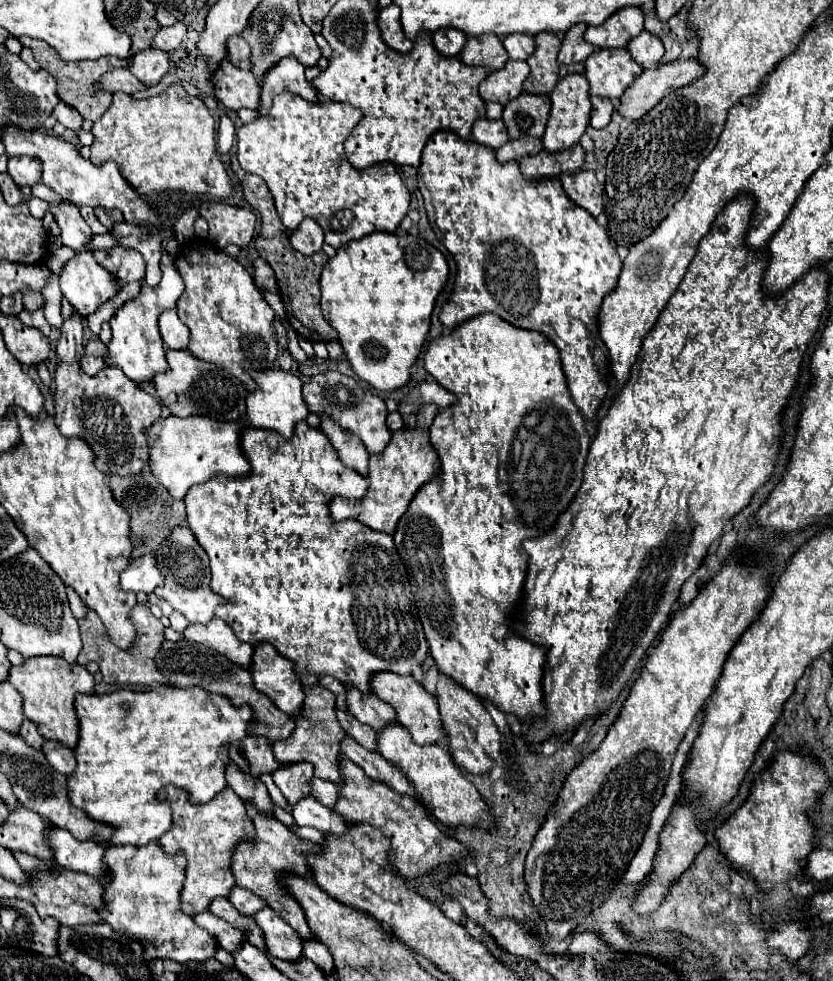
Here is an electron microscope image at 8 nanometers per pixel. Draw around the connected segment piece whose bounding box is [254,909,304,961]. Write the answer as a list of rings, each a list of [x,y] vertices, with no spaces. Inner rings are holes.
[[[262,909],[254,919],[264,931],[270,955],[282,961],[300,961],[304,941],[278,913],[274,913],[274,909]]]

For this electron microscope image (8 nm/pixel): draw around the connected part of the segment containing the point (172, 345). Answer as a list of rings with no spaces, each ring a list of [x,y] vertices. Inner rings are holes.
[[[170,309],[160,317],[160,335],[166,349],[186,349],[190,329],[178,319],[176,309]]]

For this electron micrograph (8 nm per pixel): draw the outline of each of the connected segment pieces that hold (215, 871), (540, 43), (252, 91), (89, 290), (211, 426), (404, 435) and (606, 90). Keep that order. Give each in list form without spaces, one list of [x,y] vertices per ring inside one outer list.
[[[166,787],[166,795],[162,793],[160,799],[170,803],[174,817],[170,831],[166,837],[160,837],[160,843],[166,853],[184,851],[188,859],[186,881],[182,889],[182,909],[188,915],[204,913],[216,897],[228,897],[230,889],[236,887],[236,879],[232,875],[232,857],[242,841],[252,841],[256,837],[252,821],[246,815],[242,799],[228,787],[204,805],[188,803],[188,793],[178,787]]]
[[[538,33],[534,37],[536,51],[526,61],[530,65],[530,75],[524,81],[524,91],[532,95],[546,95],[558,83],[558,49],[560,39],[554,33]]]
[[[222,61],[220,69],[212,73],[210,83],[214,87],[214,97],[230,111],[260,107],[260,85],[250,71],[234,69],[234,65]]]
[[[92,253],[72,257],[60,275],[60,289],[82,317],[94,313],[118,291],[118,279],[94,261]]]
[[[190,415],[186,419],[166,417],[156,421],[148,429],[150,437],[150,465],[158,481],[170,491],[174,499],[184,499],[188,489],[198,483],[206,483],[216,475],[244,477],[250,473],[250,463],[240,447],[240,433],[244,425],[240,421],[222,423],[202,415]]]
[[[426,427],[416,429],[404,429],[392,433],[392,441],[384,449],[382,455],[370,457],[370,473],[368,473],[368,495],[362,501],[346,501],[342,497],[336,497],[330,503],[330,513],[336,521],[342,519],[356,519],[364,523],[370,529],[382,531],[382,533],[394,533],[398,519],[406,513],[410,501],[418,493],[418,489],[432,481],[440,473],[440,459],[434,447],[430,445],[430,437]]]
[[[598,49],[586,59],[584,77],[590,83],[590,95],[618,99],[642,73],[642,67],[626,49]]]

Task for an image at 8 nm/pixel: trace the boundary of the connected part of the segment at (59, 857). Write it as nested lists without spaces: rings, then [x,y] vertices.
[[[50,827],[46,829],[50,847],[54,849],[54,861],[64,869],[92,875],[98,881],[106,881],[104,849],[90,841],[76,841],[68,831]]]

